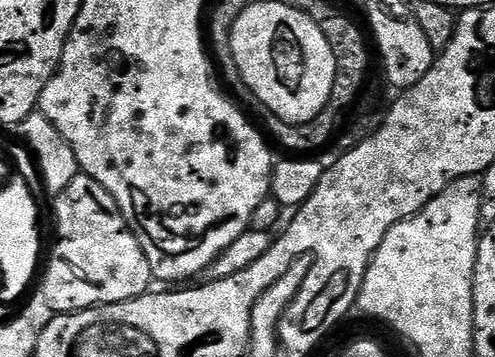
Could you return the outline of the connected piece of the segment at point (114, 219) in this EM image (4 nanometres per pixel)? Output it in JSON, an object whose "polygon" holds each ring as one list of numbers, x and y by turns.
{"polygon":[[83,175,76,177,66,191,54,199,56,205,56,237,60,242,52,249,52,258,48,261,48,270,44,273,44,302,52,309,53,314,77,313,83,309,95,309,98,305,113,305,141,297,149,292,154,278,150,263,126,223,116,200,94,179]]}

